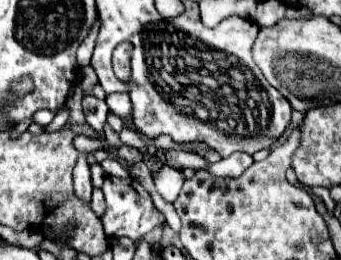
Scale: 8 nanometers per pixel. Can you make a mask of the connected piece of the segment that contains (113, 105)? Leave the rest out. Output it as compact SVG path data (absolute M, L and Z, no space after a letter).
M112 93L106 96L106 103L111 112L123 121L132 120L132 105L127 93Z

